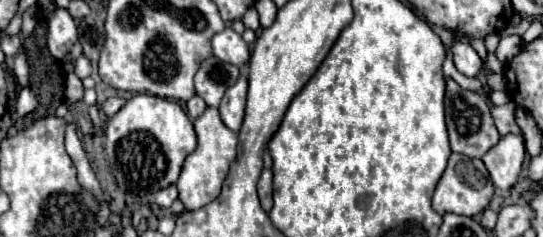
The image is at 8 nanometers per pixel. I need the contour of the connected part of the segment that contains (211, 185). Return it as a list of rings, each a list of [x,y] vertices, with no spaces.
[[[208,106],[198,118],[194,118],[192,124],[194,124],[194,130],[198,136],[198,146],[186,158],[182,174],[176,182],[178,192],[180,192],[180,200],[184,202],[186,210],[196,210],[196,208],[204,206],[206,202],[212,202],[220,194],[222,182],[228,176],[230,162],[236,158],[236,144],[238,144],[238,134],[222,122],[218,108]]]

